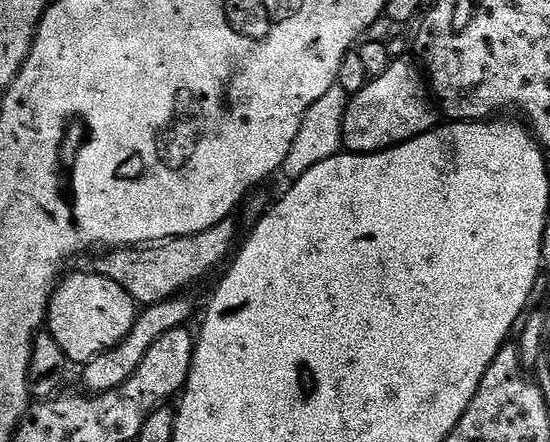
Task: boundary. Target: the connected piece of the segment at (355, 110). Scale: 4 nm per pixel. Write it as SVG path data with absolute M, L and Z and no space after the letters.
M394 58L381 76L370 78L365 88L350 98L343 121L343 147L346 152L374 155L377 151L406 143L438 126L439 111L430 84L422 68L410 59Z

